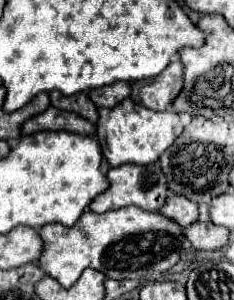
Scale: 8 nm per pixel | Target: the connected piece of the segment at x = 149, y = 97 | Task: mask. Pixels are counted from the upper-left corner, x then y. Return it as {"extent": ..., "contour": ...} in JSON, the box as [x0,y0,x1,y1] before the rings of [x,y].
{"extent":[130,61,184,111],"contour":[[[172,61],[160,75],[134,83],[130,99],[136,105],[142,105],[142,107],[148,107],[154,111],[168,109],[172,105],[174,97],[182,89],[182,71],[184,71],[182,63]]]}

